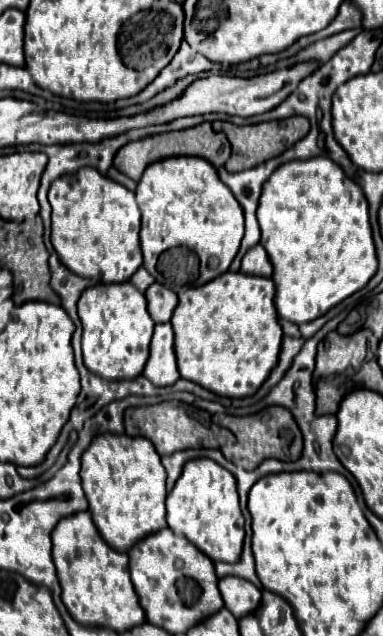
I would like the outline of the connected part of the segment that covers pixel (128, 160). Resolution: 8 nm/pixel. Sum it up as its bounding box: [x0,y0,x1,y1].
[113,122,231,182]

